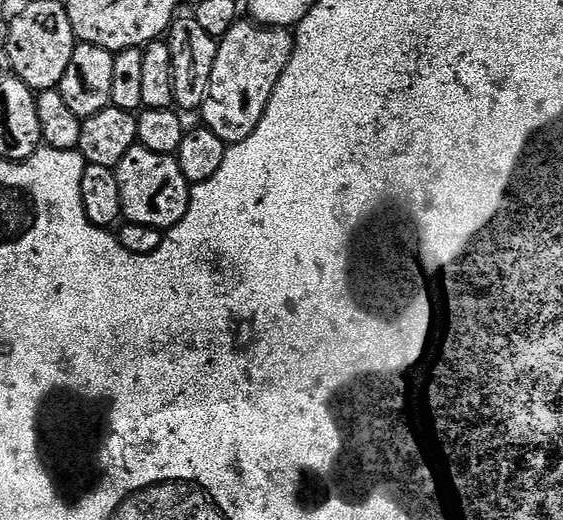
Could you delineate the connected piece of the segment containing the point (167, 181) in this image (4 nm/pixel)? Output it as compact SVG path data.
M137 146L128 151L114 171L118 190L122 190L123 219L127 223L167 230L182 222L190 203L190 185L175 156L154 154L154 150Z

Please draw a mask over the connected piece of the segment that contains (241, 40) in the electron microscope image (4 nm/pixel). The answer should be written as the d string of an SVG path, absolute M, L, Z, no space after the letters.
M248 18L237 20L236 25L226 35L219 37L216 45L214 74L210 74L210 90L202 109L203 127L218 134L218 138L222 138L228 146L250 138L250 134L258 130L258 122L262 122L266 114L266 106L272 100L278 78L282 78L282 70L286 70L290 62L293 43L294 36L289 29L266 28Z

